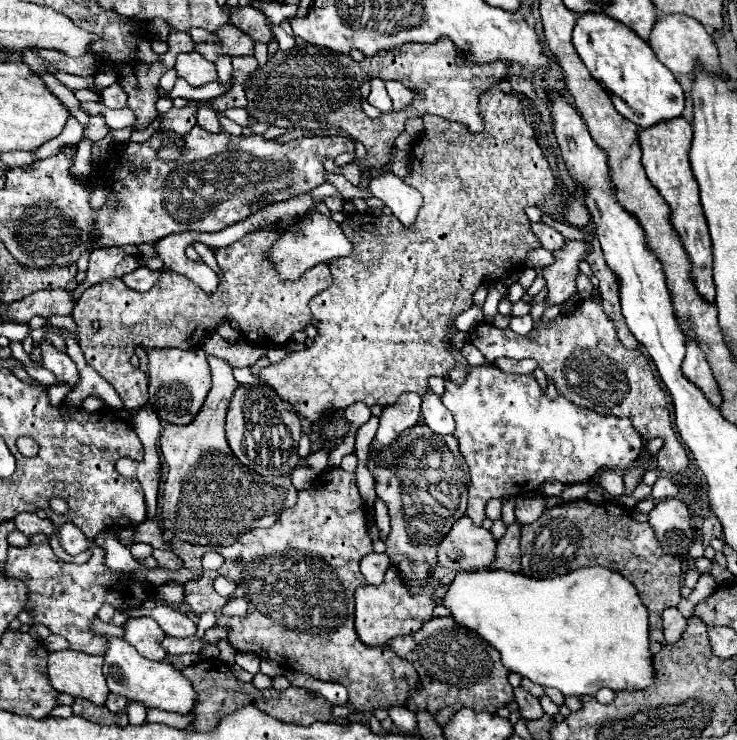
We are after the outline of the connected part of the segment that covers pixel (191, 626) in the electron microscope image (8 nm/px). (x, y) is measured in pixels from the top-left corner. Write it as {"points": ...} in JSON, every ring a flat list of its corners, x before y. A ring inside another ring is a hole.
{"points":[[144,606,131,608,128,610,129,618,152,617,160,628,168,634,168,636,176,636,176,638,186,638,186,636,194,636,196,634,196,624,182,612,174,612,168,606,156,606,156,608,147,609]]}

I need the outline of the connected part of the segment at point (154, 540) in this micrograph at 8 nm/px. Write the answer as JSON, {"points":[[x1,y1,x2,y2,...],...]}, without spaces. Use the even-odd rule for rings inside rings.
{"points":[[146,520,142,526,138,526,134,530,134,542,146,542,152,548,166,548,166,542,162,538,162,528,158,524,158,520]]}

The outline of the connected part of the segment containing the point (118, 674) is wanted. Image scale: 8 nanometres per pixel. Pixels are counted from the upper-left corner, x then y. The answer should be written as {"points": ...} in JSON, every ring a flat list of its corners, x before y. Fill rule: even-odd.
{"points":[[110,636,104,654,104,676,110,692,124,696,128,700,138,700,148,708,160,708,168,712,188,714,194,706,194,688,192,684,168,662,152,662,140,656,126,640]]}

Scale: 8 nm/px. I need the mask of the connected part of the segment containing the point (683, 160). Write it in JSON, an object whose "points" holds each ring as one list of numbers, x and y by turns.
{"points":[[678,116,674,120,666,120,650,128,640,128,638,140,642,144,642,164,646,168,648,180,658,188,662,198,672,208,672,224,680,234,680,240,686,246,686,252,692,260,692,278,698,286,698,292,712,302,716,298,716,286,712,282,712,244,708,224,704,220,704,212,700,206,700,190,688,164,692,126,682,116]]}

